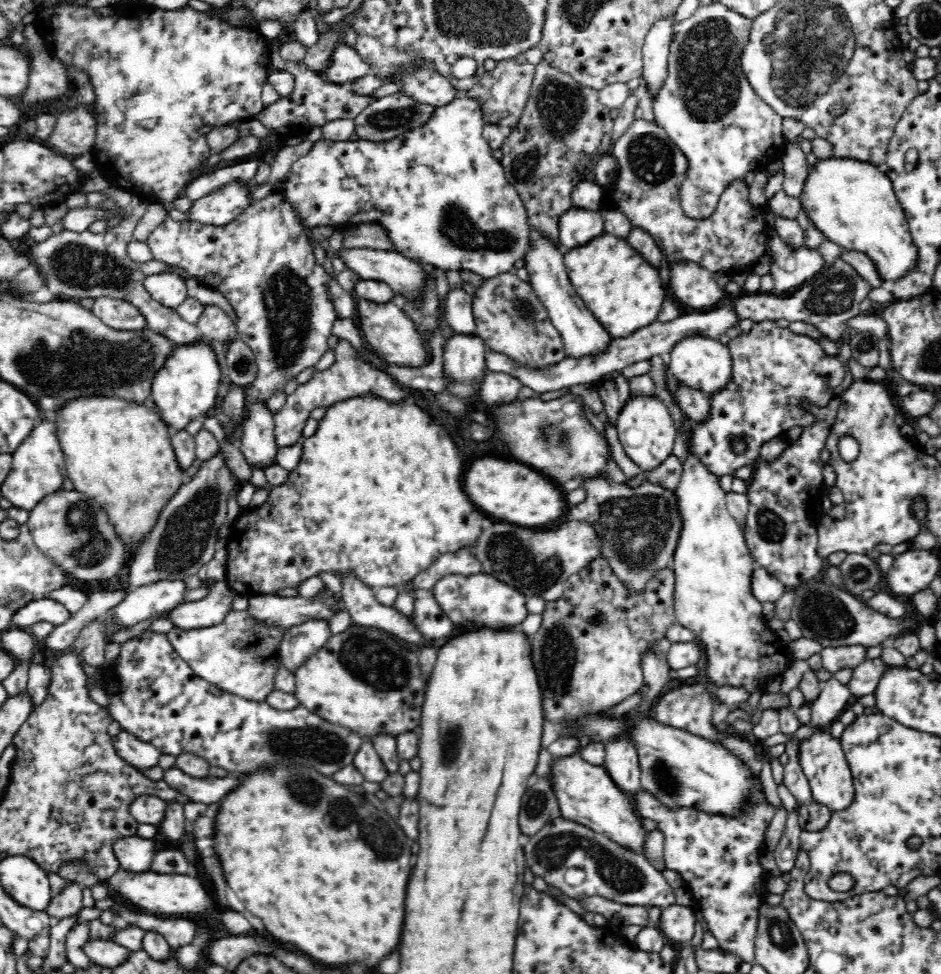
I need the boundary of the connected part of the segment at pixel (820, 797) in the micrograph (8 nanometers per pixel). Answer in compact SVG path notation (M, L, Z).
M829 730L816 732L808 740L800 741L800 756L802 770L809 780L813 798L816 803L825 805L831 812L850 808L854 800L855 790L850 765L845 758L840 740L831 736Z

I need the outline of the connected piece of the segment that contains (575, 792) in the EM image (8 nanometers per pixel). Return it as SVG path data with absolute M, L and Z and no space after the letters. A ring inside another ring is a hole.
M580 754L556 758L554 765L547 772L560 804L561 816L604 835L610 840L628 847L630 851L643 854L647 830L642 824L642 817L635 808L635 800L614 784L609 772L603 765L593 765L581 758Z

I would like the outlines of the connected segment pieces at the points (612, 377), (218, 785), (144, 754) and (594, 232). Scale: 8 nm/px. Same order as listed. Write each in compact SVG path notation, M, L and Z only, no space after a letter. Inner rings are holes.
M614 370L600 378L599 396L603 402L603 412L608 423L615 426L616 419L621 413L626 401L630 398L629 378L620 370Z
M176 765L163 770L163 781L167 782L170 788L174 788L176 792L181 792L190 798L190 801L206 805L222 802L222 797L236 788L238 778L234 774L229 774L220 778L208 775L204 778L195 779L180 771Z
M121 730L119 734L112 737L112 741L118 756L138 770L152 768L158 764L158 757L161 756L158 748L139 740L136 736Z
M573 207L560 218L559 242L568 250L589 243L604 232L603 216L600 211Z

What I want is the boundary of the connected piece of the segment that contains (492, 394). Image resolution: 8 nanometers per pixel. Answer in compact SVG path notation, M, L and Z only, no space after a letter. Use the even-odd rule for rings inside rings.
M488 370L480 384L478 396L488 405L509 403L516 400L522 386L522 381L516 377Z

